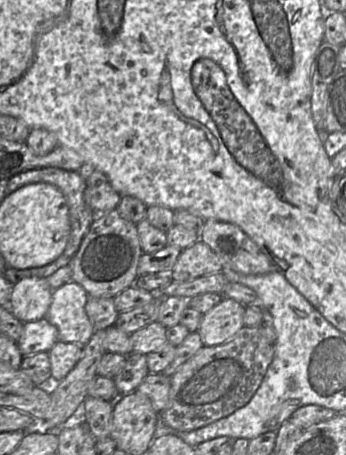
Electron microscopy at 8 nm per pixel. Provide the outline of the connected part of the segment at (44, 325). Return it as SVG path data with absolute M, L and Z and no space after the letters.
M46 317L23 323L22 334L16 342L23 356L49 352L58 341L57 328Z

